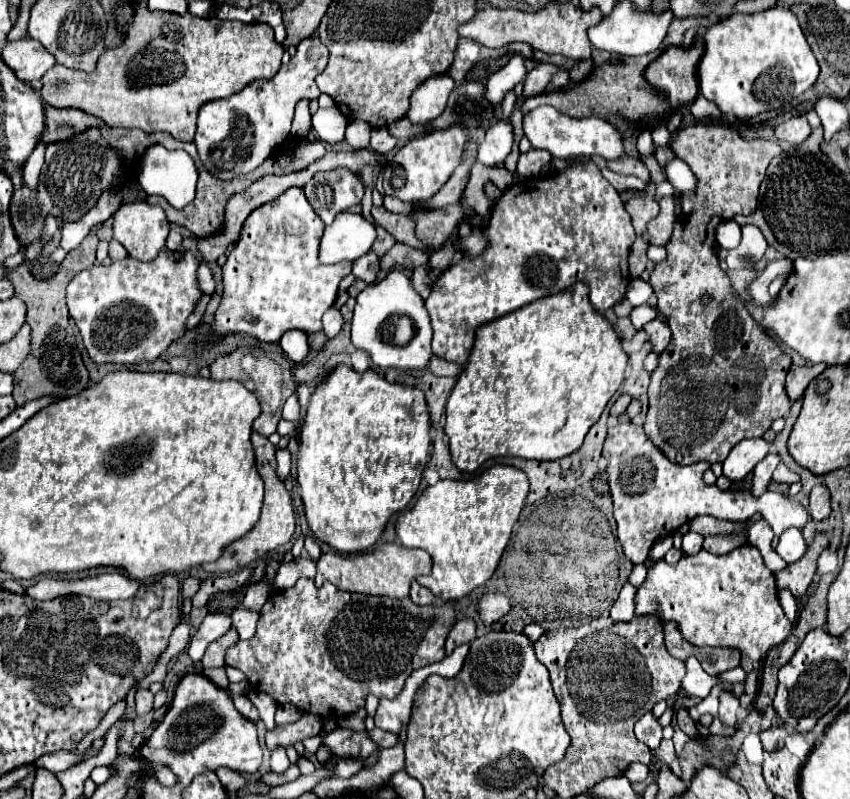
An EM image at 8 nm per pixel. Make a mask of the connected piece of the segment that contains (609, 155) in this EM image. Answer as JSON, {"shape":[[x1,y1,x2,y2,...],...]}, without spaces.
{"shape":[[538,106,524,114,524,134,532,142,534,148,544,148,552,152,554,158,578,160,588,156,602,156,606,160,616,160,624,154,622,134,610,122,602,118,570,118,552,106]]}

